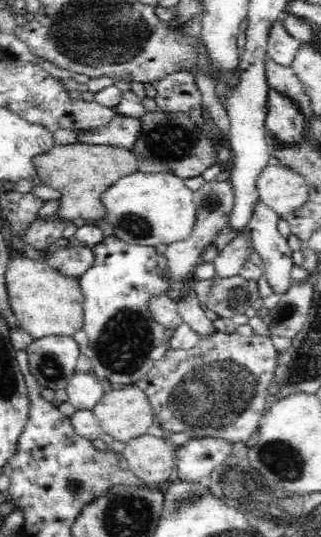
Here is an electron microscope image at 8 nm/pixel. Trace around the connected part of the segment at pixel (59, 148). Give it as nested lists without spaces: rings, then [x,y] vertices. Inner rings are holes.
[[[80,142],[54,144],[46,153],[34,157],[33,164],[41,183],[62,192],[55,219],[66,223],[72,223],[78,217],[86,220],[106,217],[106,210],[102,205],[102,193],[121,177],[139,170],[138,158],[132,150]]]

